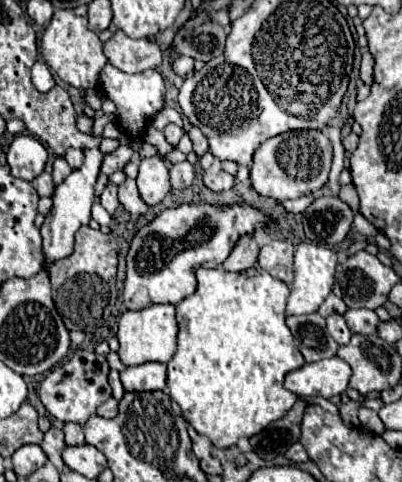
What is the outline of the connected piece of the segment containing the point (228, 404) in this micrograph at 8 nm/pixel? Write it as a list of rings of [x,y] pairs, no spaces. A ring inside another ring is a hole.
[[[259,266],[249,268],[245,272],[239,272],[239,274],[225,272],[223,268],[197,268],[195,276],[197,276],[197,290],[177,304],[177,328],[179,328],[179,332],[177,332],[177,352],[171,358],[171,362],[167,364],[167,388],[169,388],[169,396],[183,410],[185,420],[199,434],[209,436],[209,440],[217,448],[229,448],[229,446],[235,446],[237,438],[241,438],[241,436],[251,438],[257,432],[265,430],[273,420],[279,420],[283,414],[287,414],[287,410],[297,402],[297,396],[293,392],[289,392],[289,390],[283,388],[283,378],[285,378],[287,372],[301,368],[305,364],[305,360],[303,360],[301,352],[297,350],[297,346],[293,342],[291,330],[285,326],[285,302],[287,302],[287,296],[289,296],[289,286],[285,282],[273,278],[269,272],[261,270]]]

